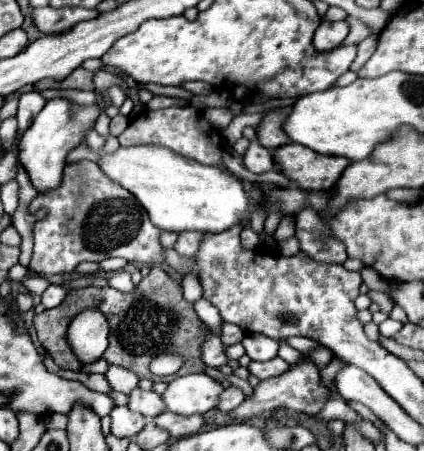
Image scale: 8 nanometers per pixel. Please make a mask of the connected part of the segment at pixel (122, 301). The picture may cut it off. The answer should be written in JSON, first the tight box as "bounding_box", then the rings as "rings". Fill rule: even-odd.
{"bounding_box":[34,266,206,380],"rings":[[[158,266],[152,268],[152,272],[146,278],[142,278],[142,282],[130,294],[118,292],[108,286],[106,288],[88,286],[84,290],[82,288],[72,290],[60,306],[56,306],[52,310],[44,310],[42,314],[36,314],[34,328],[38,332],[38,340],[54,356],[56,364],[62,368],[80,370],[80,362],[68,344],[66,330],[68,330],[68,322],[86,308],[96,308],[108,318],[110,344],[108,344],[108,350],[102,354],[102,358],[108,364],[128,368],[128,370],[136,372],[140,378],[156,380],[156,376],[150,372],[152,358],[158,354],[164,354],[164,352],[174,352],[184,358],[184,366],[180,368],[182,374],[204,372],[204,362],[192,364],[192,342],[194,344],[198,342],[198,346],[202,346],[202,342],[206,338],[204,324],[200,322],[198,314],[192,310],[192,304],[184,300],[182,286],[178,282],[174,282],[162,268],[158,268]]]}

